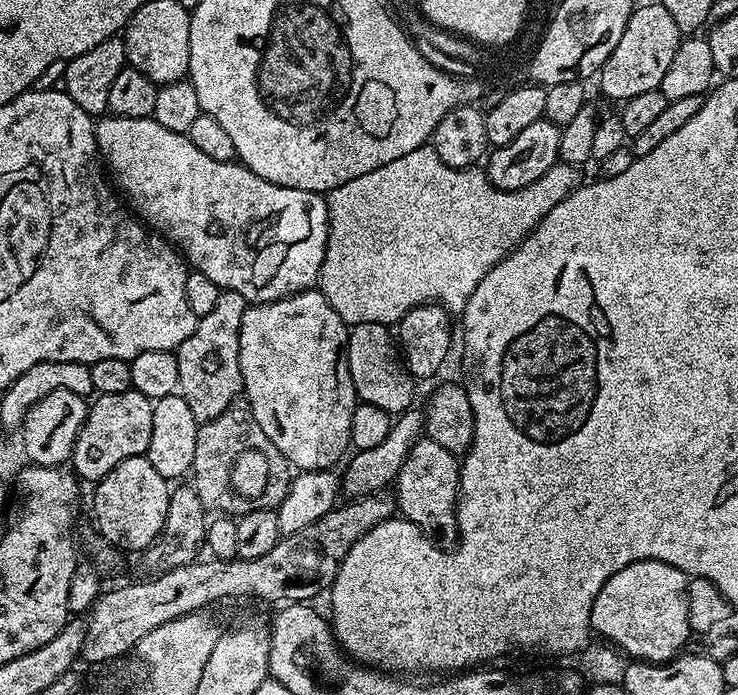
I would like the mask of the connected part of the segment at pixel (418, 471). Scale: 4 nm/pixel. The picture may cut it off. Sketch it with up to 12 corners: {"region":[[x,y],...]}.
{"region":[[422,438],[394,481],[399,515],[457,543],[461,461]]}

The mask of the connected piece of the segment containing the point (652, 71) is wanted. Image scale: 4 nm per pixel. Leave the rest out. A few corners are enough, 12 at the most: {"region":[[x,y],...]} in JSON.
{"region":[[666,6],[633,7],[598,73],[615,102],[659,88],[681,39]]}

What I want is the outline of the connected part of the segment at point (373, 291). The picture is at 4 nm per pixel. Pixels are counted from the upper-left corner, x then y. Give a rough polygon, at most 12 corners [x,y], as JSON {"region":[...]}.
{"region":[[410,150],[327,193],[318,290],[349,326],[474,286],[582,183]]}

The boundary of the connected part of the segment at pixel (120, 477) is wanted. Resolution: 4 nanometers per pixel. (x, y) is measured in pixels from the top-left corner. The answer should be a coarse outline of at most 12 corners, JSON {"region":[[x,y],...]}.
{"region":[[147,455],[95,488],[96,528],[140,554],[159,539],[170,484]]}

